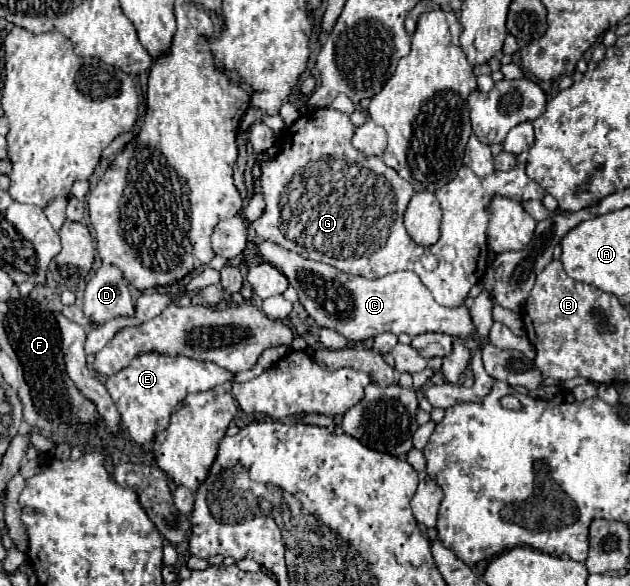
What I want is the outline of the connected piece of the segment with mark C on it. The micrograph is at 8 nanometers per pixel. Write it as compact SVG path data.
M262 242L258 252L266 262L282 268L282 272L290 280L290 286L298 290L300 302L306 308L308 316L320 328L332 328L352 342L362 342L382 332L392 332L396 336L400 332L406 332L410 336L418 336L424 332L444 332L454 338L466 340L476 330L470 318L470 310L464 304L456 308L440 306L414 272L406 270L386 274L378 280L366 280L360 276L338 272L328 264L306 260L300 254L282 250L280 246L270 242Z

